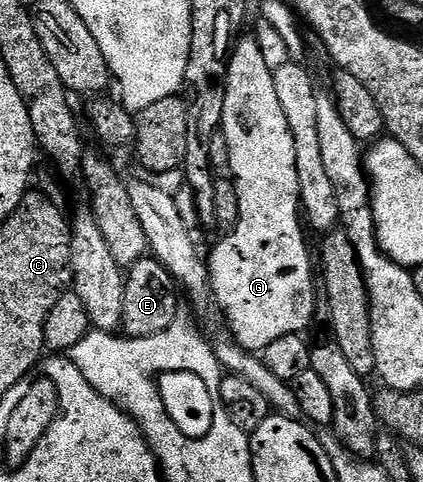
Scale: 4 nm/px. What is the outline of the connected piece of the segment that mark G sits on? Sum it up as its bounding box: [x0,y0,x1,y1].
[207,36,319,352]

